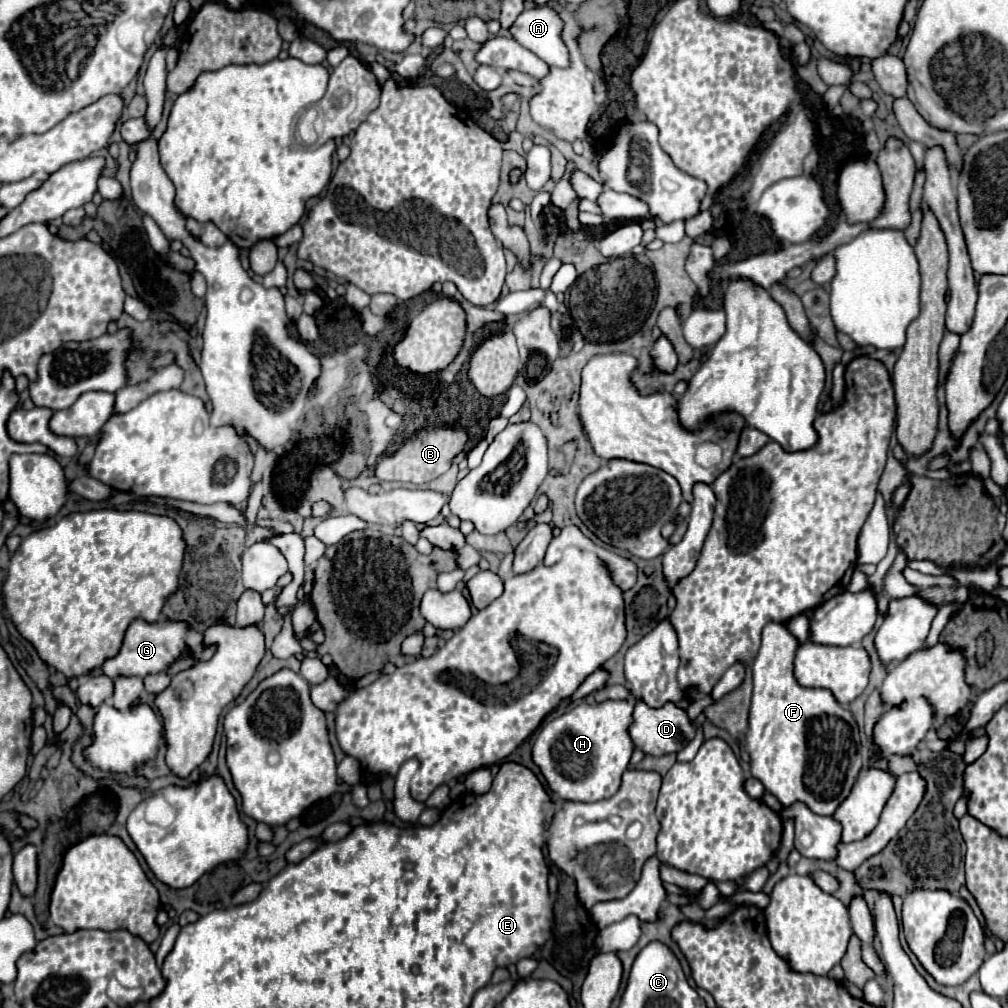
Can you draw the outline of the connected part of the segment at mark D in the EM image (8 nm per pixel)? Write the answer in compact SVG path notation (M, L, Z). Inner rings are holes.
M637 700L633 718L635 718L635 722L629 728L631 740L639 750L643 750L649 756L665 756L665 754L671 754L671 752L679 752L697 734L697 722L689 720L687 712L683 708L679 708L675 702L667 702L661 708L651 708L643 700Z

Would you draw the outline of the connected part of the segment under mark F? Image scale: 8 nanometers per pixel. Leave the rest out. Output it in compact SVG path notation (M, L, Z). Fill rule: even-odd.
M769 622L763 628L761 648L753 660L753 698L749 712L749 730L745 738L747 752L751 756L751 776L761 780L763 786L775 794L783 806L799 800L805 802L815 814L831 816L833 810L847 798L857 772L863 766L859 728L853 714L837 704L829 690L805 688L795 680L793 658L797 648L799 640L791 634L787 622Z

